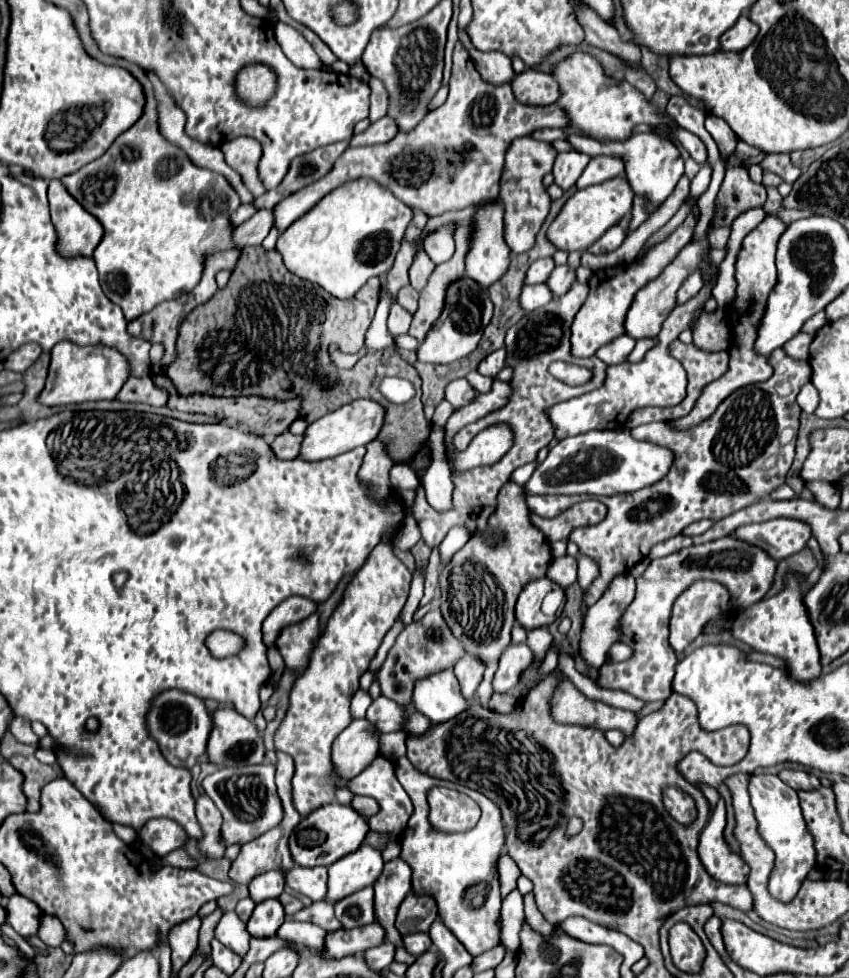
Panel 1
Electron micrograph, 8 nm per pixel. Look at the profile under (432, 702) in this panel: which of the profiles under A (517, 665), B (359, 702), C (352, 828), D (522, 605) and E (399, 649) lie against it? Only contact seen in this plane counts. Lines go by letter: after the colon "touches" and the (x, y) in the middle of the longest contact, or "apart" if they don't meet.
A: apart
B: apart
C: apart
D: apart
E: touches (425, 676)

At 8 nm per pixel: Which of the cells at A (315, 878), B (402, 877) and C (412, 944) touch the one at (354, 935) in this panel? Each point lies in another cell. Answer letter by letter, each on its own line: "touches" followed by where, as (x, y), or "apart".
A: apart
B: touches (382, 927)
C: apart

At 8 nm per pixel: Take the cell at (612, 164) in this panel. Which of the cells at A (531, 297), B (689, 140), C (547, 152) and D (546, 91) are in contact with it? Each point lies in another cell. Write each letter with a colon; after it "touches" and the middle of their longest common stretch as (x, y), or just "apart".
A: apart
B: apart
C: apart
D: apart

